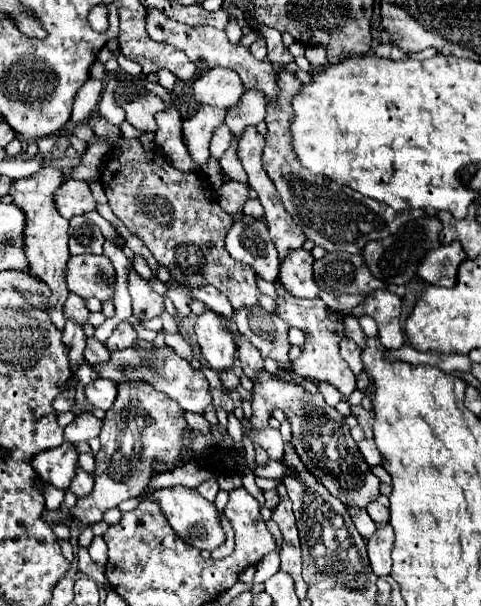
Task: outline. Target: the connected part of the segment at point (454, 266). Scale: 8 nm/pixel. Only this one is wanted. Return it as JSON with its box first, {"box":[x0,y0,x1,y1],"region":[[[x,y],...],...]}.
{"box":[417,242,465,288],"region":[[[453,242],[429,252],[421,268],[417,268],[417,274],[435,286],[453,288],[453,284],[457,284],[457,270],[463,260],[465,252],[461,244]]]}

